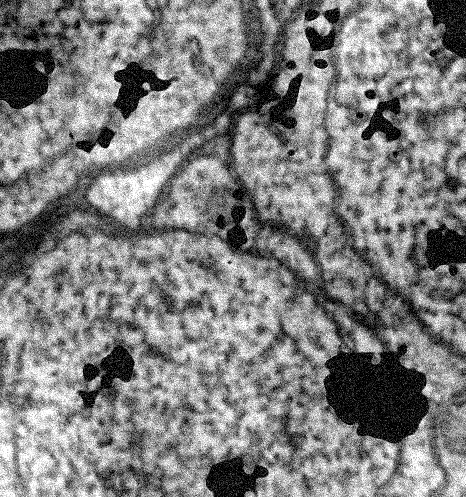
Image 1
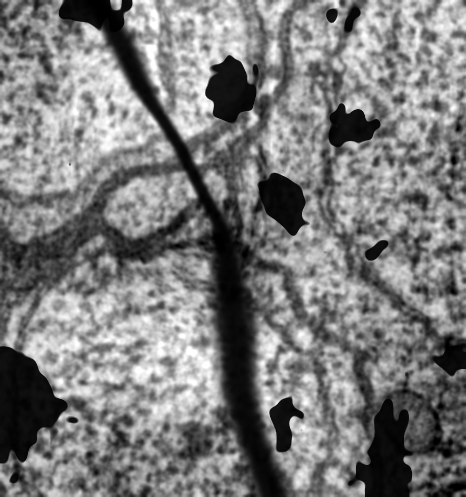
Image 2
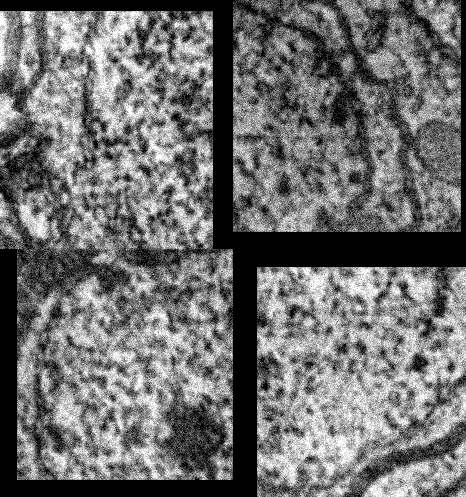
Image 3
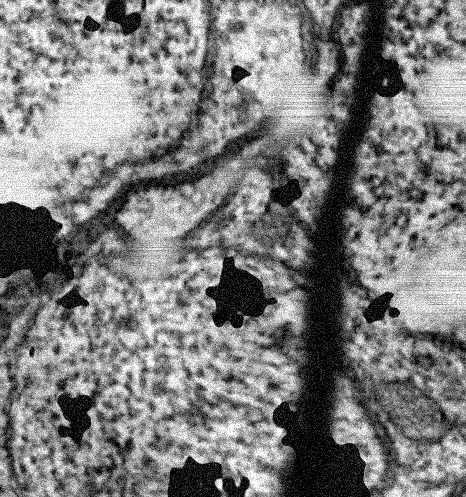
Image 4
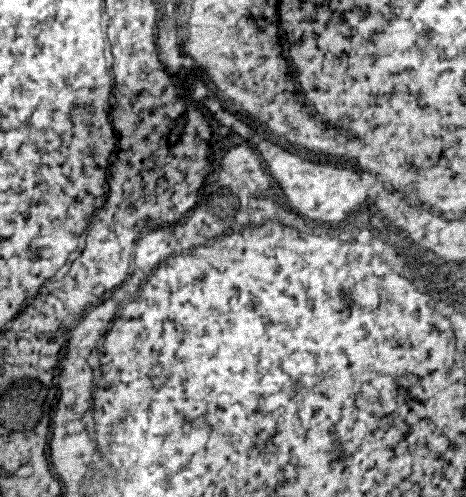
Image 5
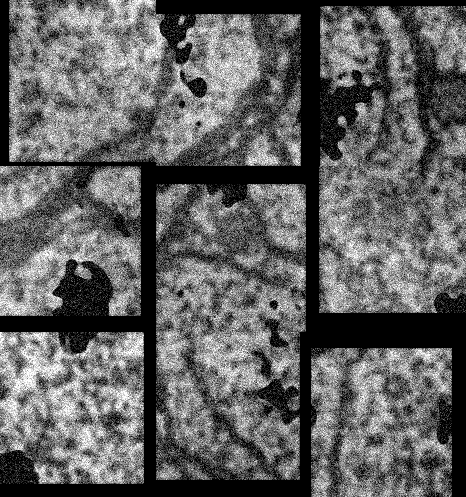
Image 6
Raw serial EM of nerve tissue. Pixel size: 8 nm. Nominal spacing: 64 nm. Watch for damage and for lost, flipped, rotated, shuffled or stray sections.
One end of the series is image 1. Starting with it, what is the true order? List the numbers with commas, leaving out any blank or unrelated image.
1, 6, 5, 4, 2, 3

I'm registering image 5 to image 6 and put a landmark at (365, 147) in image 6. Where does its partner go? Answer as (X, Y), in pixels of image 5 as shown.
(107, 457)

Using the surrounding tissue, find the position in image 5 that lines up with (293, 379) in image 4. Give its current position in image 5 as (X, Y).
(220, 355)

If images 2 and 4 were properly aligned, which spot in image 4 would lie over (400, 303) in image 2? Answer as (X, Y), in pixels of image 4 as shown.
(367, 286)

